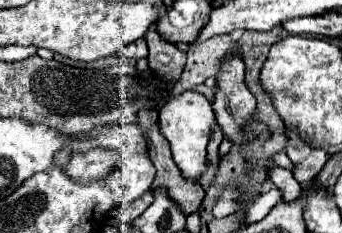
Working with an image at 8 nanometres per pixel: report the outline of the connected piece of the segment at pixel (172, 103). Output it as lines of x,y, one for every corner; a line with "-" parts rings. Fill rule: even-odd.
181,92
169,98
169,102
161,108
161,134
171,144
171,154
175,164
179,166
183,176
193,176
199,180
201,172
207,166
207,142
211,126
215,124
215,112
211,108
211,102
199,94
199,92

